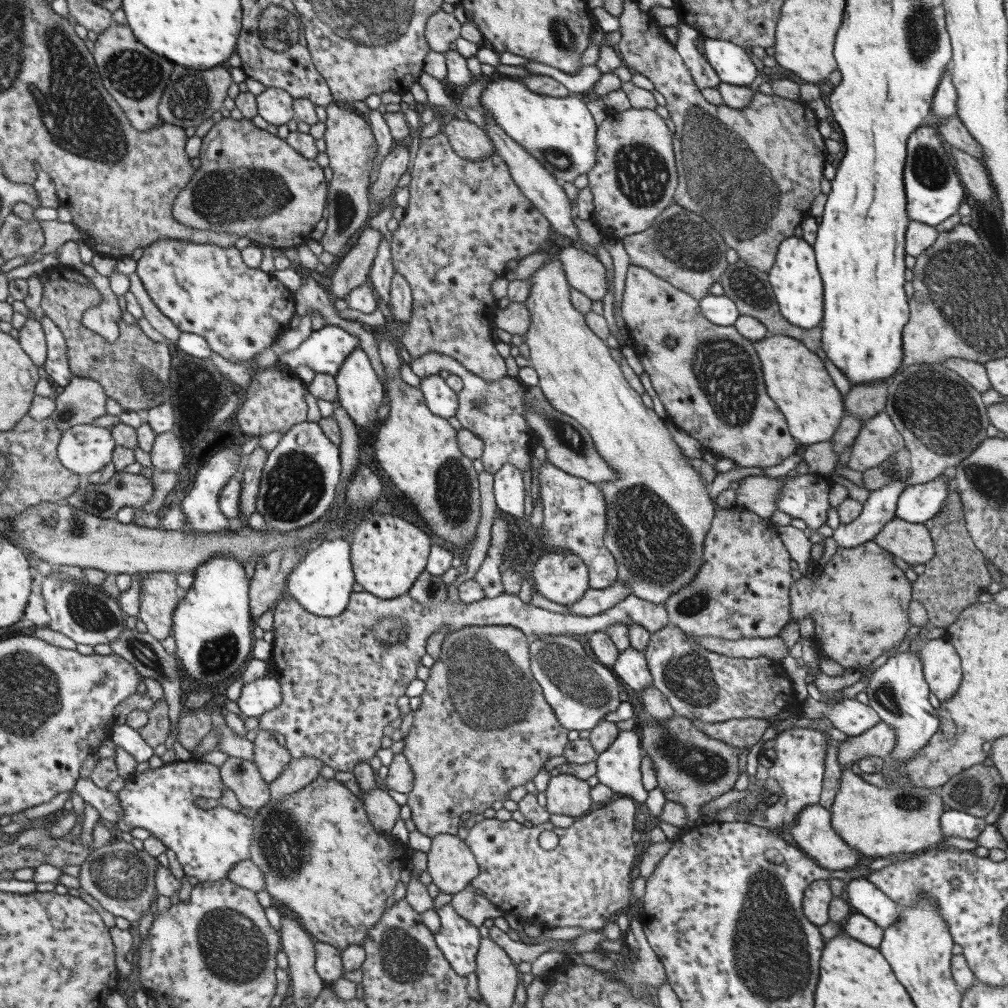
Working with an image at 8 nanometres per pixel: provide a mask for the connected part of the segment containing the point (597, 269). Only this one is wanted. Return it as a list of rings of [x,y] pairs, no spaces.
[[[570,247],[556,256],[563,264],[571,288],[585,294],[590,300],[601,300],[608,292],[606,267],[597,256],[582,249]]]

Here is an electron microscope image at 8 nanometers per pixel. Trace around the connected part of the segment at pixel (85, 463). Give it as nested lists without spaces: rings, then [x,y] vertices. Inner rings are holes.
[[[77,424],[61,433],[57,457],[68,470],[84,479],[112,460],[115,445],[109,427]]]

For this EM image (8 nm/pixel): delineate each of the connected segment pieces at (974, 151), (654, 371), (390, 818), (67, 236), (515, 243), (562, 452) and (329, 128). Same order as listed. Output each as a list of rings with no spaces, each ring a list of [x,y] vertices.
[[[958,117],[942,119],[936,126],[938,126],[938,132],[948,147],[965,151],[968,155],[979,160],[983,158],[982,146],[970,136],[970,132],[966,130]]]
[[[631,264],[629,266],[627,277],[625,280],[625,289],[623,292],[623,303],[621,304],[621,316],[624,319],[625,327],[628,330],[629,336],[633,342],[633,350],[641,360],[644,370],[648,373],[652,387],[663,402],[664,408],[667,411],[669,419],[678,427],[684,429],[690,436],[693,436],[704,446],[708,451],[714,452],[719,456],[731,458],[738,466],[750,468],[750,466],[758,466],[761,469],[780,464],[785,458],[794,454],[797,441],[789,431],[787,420],[782,414],[782,411],[776,406],[776,403],[766,394],[766,386],[764,377],[762,376],[762,364],[758,360],[758,353],[754,348],[753,341],[745,339],[738,329],[732,326],[718,326],[710,322],[701,311],[699,300],[690,296],[687,292],[676,288],[667,280],[656,276],[647,268],[642,268]]]
[[[382,789],[361,790],[365,809],[376,832],[388,833],[400,818],[400,805]]]
[[[44,220],[40,223],[44,233],[45,244],[40,250],[30,256],[27,263],[38,261],[46,254],[54,254],[66,242],[76,242],[81,239],[78,227],[72,221],[63,223],[60,221]]]
[[[441,131],[420,142],[411,175],[408,209],[398,211],[399,225],[390,242],[395,272],[404,275],[413,294],[403,345],[412,359],[429,352],[446,354],[486,383],[494,383],[509,375],[505,358],[492,340],[493,320],[499,308],[490,286],[496,278],[505,276],[509,260],[523,262],[538,252],[549,240],[553,226],[519,190],[500,156],[492,154],[474,161],[460,158]]]
[[[523,382],[525,393],[525,417],[535,436],[542,438],[547,452],[547,459],[556,468],[577,476],[599,486],[602,482],[617,480],[617,472],[604,460],[597,451],[591,434],[571,416],[557,412],[550,406],[548,399],[538,386],[528,386]]]
[[[334,101],[326,107],[327,120],[324,133],[326,154],[330,168],[334,172],[333,180],[328,184],[327,194],[327,228],[324,237],[319,241],[324,251],[338,255],[346,250],[352,236],[367,223],[372,210],[369,202],[368,187],[370,187],[370,173],[374,167],[374,159],[378,153],[378,144],[374,140],[371,126],[366,117],[359,112],[348,112],[339,108]]]

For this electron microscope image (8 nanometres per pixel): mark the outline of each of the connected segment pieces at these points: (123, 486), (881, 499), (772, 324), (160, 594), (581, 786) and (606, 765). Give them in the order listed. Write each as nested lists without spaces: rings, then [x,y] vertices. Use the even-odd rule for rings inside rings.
[[[123,470],[119,473],[116,472],[104,484],[90,484],[87,481],[83,481],[63,502],[100,518],[115,519],[118,510],[124,508],[124,506],[131,506],[135,510],[141,510],[150,498],[152,498],[153,490],[154,487],[151,479],[141,474],[130,474]]]
[[[896,477],[890,484],[870,491],[862,512],[852,522],[834,530],[833,538],[838,546],[854,548],[873,541],[885,524],[895,517],[900,493],[905,488],[905,478]]]
[[[738,259],[738,261],[732,264],[728,263],[719,283],[723,286],[724,295],[736,303],[736,306],[739,308],[739,314],[757,318],[767,328],[769,335],[790,333],[794,338],[807,344],[811,351],[823,349],[823,328],[821,325],[816,325],[814,328],[809,328],[808,330],[797,327],[796,325],[792,326],[784,318],[784,315],[780,312],[779,304],[777,303],[767,272],[758,270],[756,267],[750,266],[747,262]]]
[[[152,573],[144,575],[141,582],[138,618],[146,623],[147,634],[163,641],[170,636],[174,611],[185,592],[178,586],[176,574]]]
[[[571,774],[551,777],[545,793],[546,810],[550,814],[579,818],[592,808],[591,787],[585,780],[580,780]]]
[[[634,730],[621,731],[620,735],[595,763],[599,783],[609,786],[616,794],[645,802],[649,792],[644,788],[640,772],[641,740]]]

